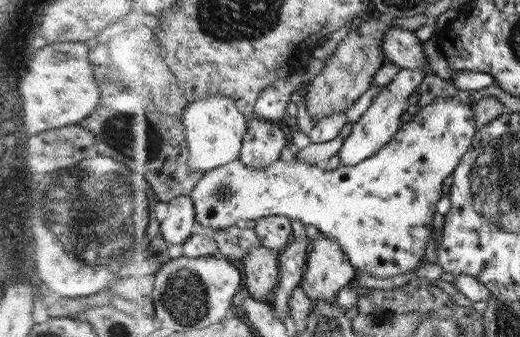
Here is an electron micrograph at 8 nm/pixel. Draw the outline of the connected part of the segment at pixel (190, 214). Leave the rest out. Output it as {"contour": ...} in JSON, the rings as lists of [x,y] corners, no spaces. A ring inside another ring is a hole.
{"contour":[[[183,195],[170,202],[169,219],[156,227],[163,237],[161,244],[187,244],[193,235],[193,226],[199,222],[198,209],[192,195]]]}

